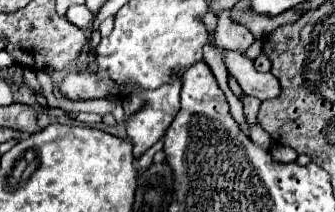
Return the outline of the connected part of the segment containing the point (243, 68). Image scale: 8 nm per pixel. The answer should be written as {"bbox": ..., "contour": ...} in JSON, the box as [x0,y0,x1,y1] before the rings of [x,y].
{"bbox":[224,50,278,100],"contour":[[[228,50],[224,52],[224,64],[228,68],[228,74],[240,84],[244,94],[254,96],[258,100],[270,100],[278,96],[278,80],[270,72],[258,72],[250,58]]]}

